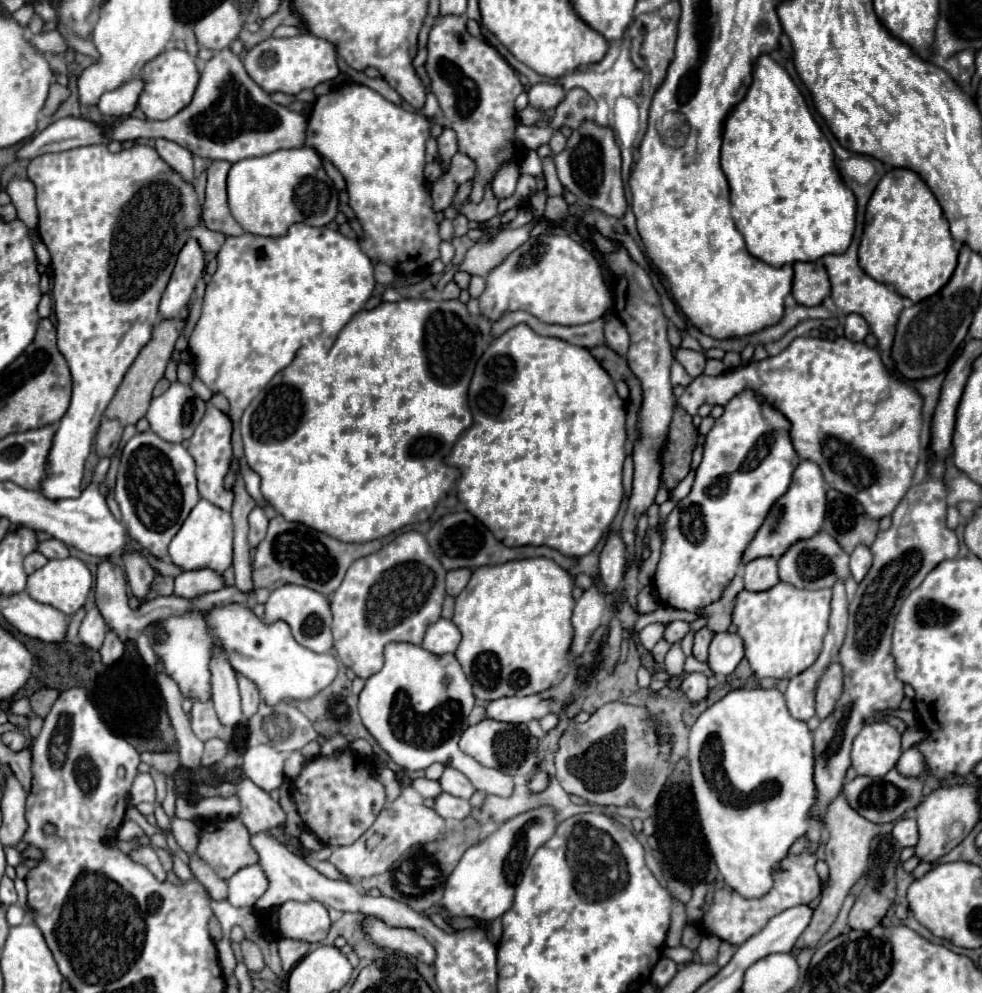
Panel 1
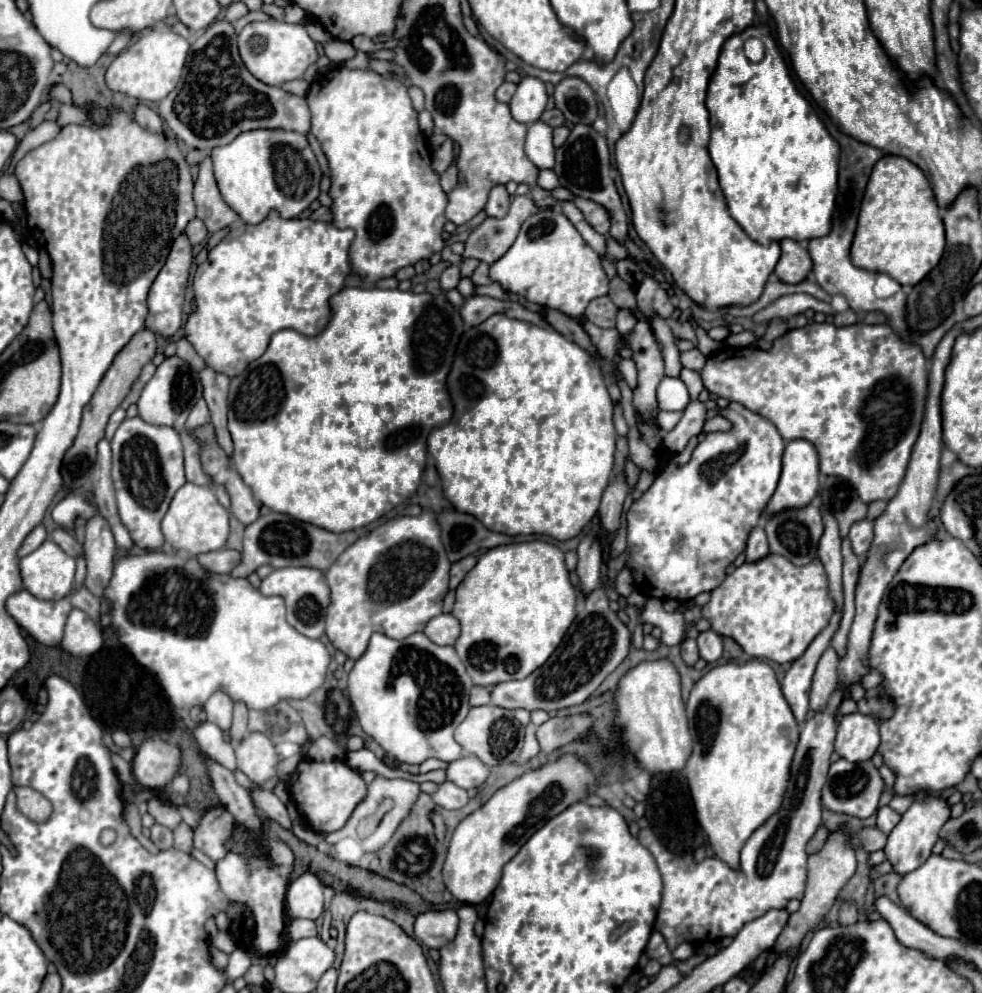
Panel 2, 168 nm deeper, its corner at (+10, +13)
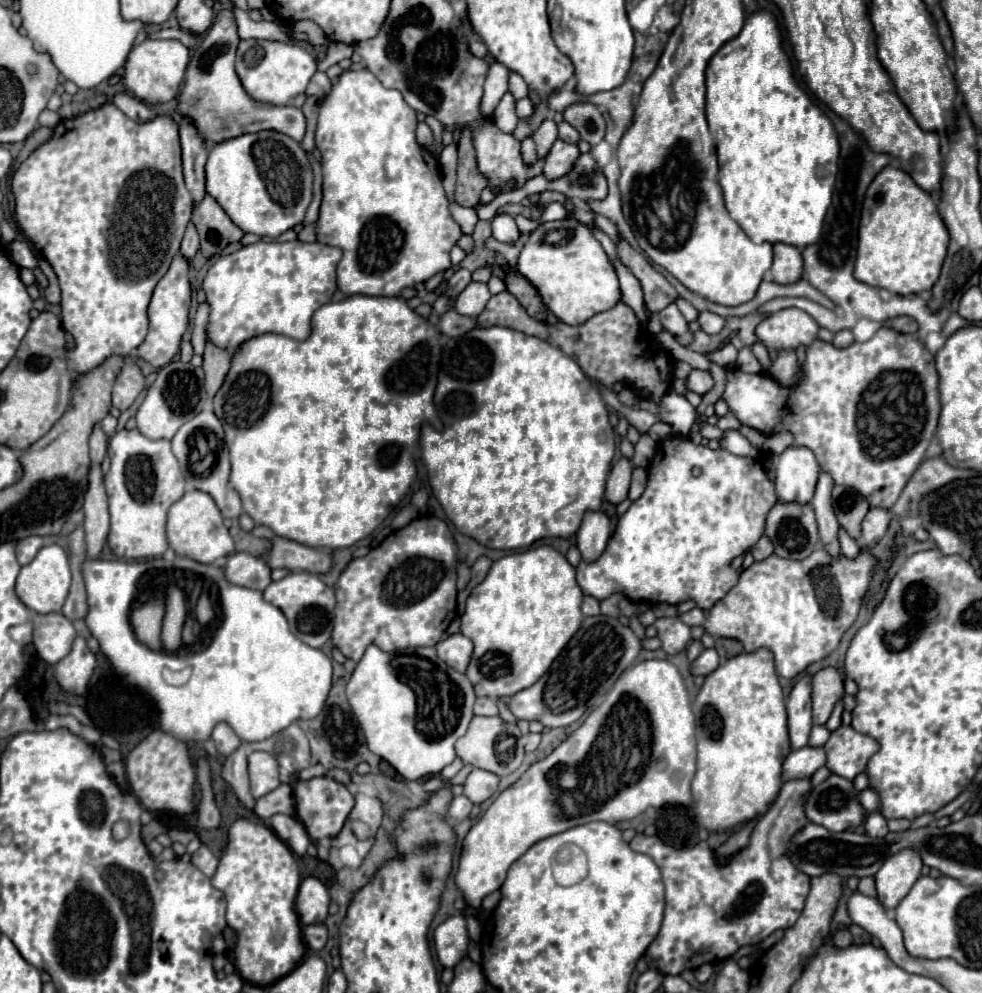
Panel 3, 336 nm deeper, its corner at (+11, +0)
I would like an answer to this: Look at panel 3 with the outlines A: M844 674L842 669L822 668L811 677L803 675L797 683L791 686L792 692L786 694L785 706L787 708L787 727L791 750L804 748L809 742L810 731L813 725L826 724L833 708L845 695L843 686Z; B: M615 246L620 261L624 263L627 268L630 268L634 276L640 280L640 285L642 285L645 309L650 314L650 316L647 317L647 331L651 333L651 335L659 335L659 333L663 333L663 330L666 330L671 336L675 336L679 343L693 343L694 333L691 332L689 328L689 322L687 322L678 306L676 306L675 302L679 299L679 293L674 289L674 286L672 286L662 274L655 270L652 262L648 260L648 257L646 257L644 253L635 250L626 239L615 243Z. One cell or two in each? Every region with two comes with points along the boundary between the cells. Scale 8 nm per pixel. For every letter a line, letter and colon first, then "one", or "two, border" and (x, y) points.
A: two, border (811, 677), (810, 709), (813, 724)
B: two, border (674, 303), (669, 303), (659, 312), (658, 318), (663, 329)

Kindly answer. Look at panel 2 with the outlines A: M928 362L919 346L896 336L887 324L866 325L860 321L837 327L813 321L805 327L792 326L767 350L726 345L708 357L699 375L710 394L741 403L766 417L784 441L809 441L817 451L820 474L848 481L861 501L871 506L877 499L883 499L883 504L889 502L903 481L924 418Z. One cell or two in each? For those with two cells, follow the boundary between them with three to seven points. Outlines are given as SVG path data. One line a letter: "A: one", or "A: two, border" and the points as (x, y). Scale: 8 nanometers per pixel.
A: one

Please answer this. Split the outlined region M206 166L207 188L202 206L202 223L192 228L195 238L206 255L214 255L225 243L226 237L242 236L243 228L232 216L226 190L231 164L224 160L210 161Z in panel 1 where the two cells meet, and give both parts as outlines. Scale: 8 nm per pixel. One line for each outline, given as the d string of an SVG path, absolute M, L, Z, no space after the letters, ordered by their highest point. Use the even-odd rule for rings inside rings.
M224 160L210 161L206 166L207 188L202 206L202 225L226 237L242 236L243 228L232 216L226 190L231 164Z
M199 224L196 228L192 228L192 238L195 238L202 250L206 255L214 255L219 252L219 249L225 243L226 236L219 232L212 232L202 224Z

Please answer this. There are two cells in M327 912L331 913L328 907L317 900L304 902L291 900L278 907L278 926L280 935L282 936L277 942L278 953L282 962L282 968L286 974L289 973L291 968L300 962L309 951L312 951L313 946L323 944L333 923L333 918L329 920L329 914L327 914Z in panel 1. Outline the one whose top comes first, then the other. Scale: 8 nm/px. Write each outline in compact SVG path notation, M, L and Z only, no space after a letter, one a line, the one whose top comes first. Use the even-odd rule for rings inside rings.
M291 900L285 902L285 904L278 907L278 926L280 935L282 938L301 940L313 946L323 944L333 923L333 918L329 920L329 914L327 914L327 912L331 913L328 907L317 900L308 900L304 902Z
M281 937L277 943L282 968L286 974L313 949L312 944L291 938Z

